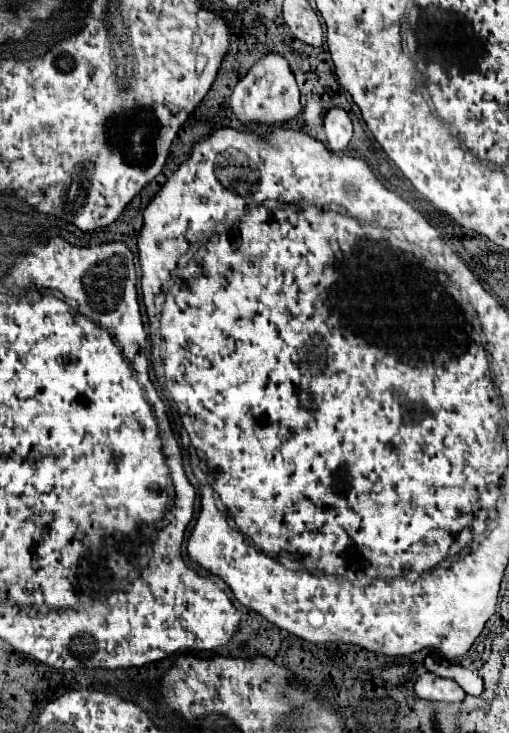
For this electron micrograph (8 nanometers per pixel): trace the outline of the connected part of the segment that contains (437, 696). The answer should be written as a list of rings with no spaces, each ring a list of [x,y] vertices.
[[[422,673],[418,677],[418,681],[416,681],[416,693],[422,699],[448,701],[448,703],[460,703],[466,697],[464,689],[456,681],[438,677],[434,673]]]

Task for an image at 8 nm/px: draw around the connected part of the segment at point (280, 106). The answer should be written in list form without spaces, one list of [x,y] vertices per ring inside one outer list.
[[[266,53],[264,57],[260,57],[248,69],[246,77],[240,79],[238,85],[234,87],[230,105],[232,105],[232,111],[236,113],[236,117],[246,127],[252,127],[254,123],[278,127],[278,125],[294,119],[302,111],[302,105],[300,105],[300,91],[298,91],[298,85],[296,85],[294,73],[290,71],[288,61],[278,53]]]

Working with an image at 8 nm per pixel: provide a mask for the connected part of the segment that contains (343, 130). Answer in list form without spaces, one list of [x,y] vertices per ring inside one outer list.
[[[332,107],[324,115],[324,129],[328,135],[328,145],[334,153],[344,149],[352,137],[352,121],[348,113],[340,107]]]

